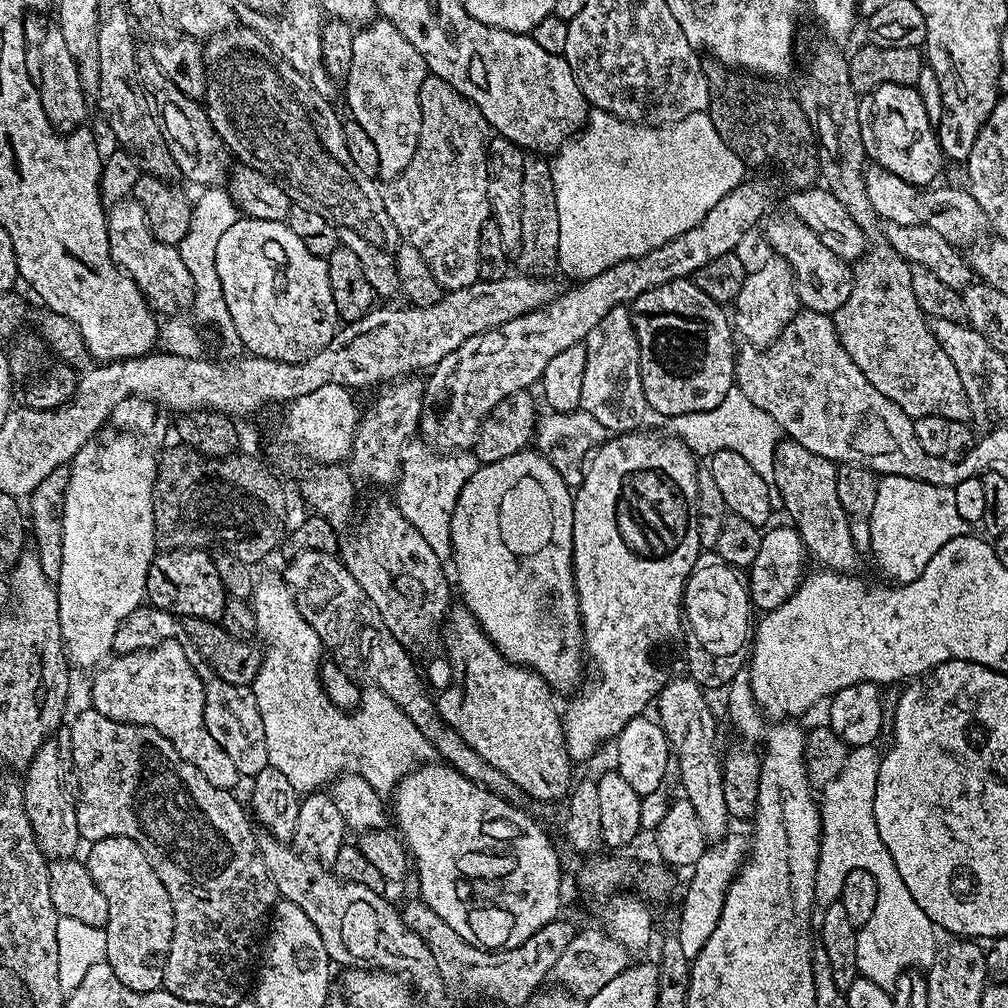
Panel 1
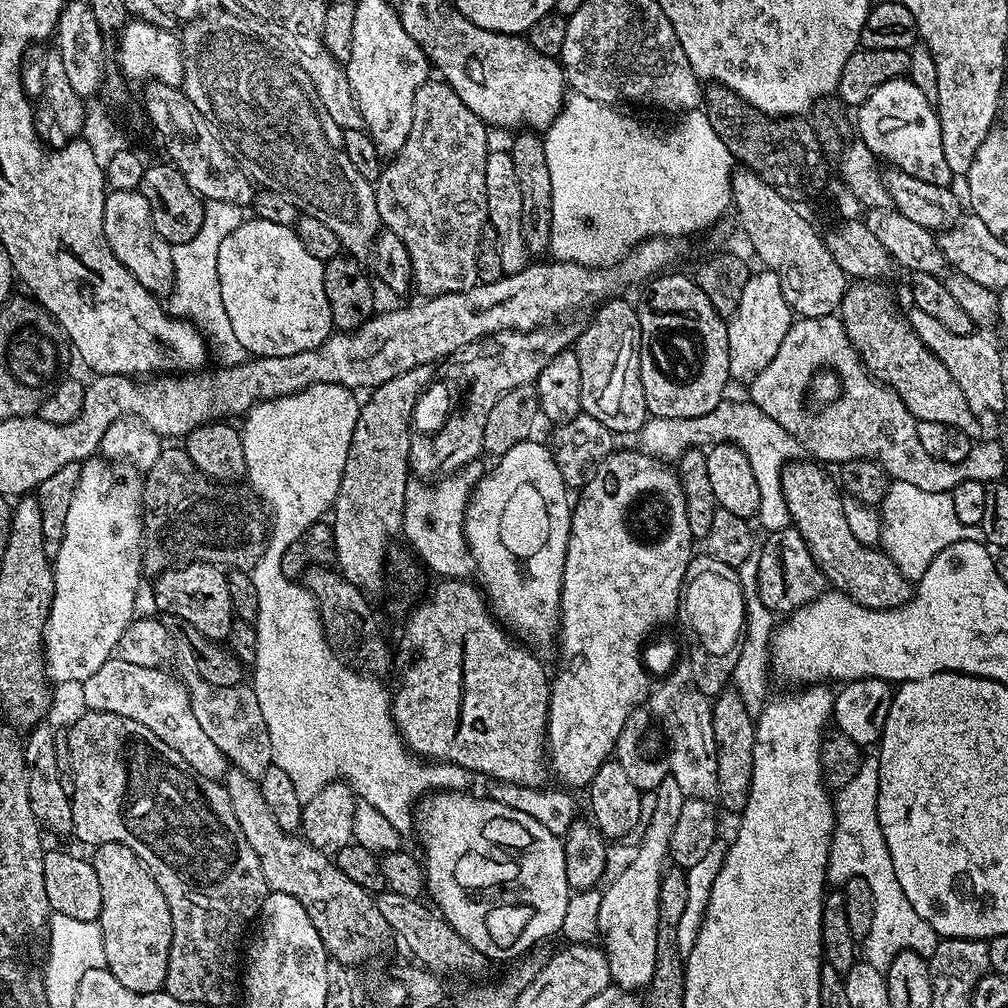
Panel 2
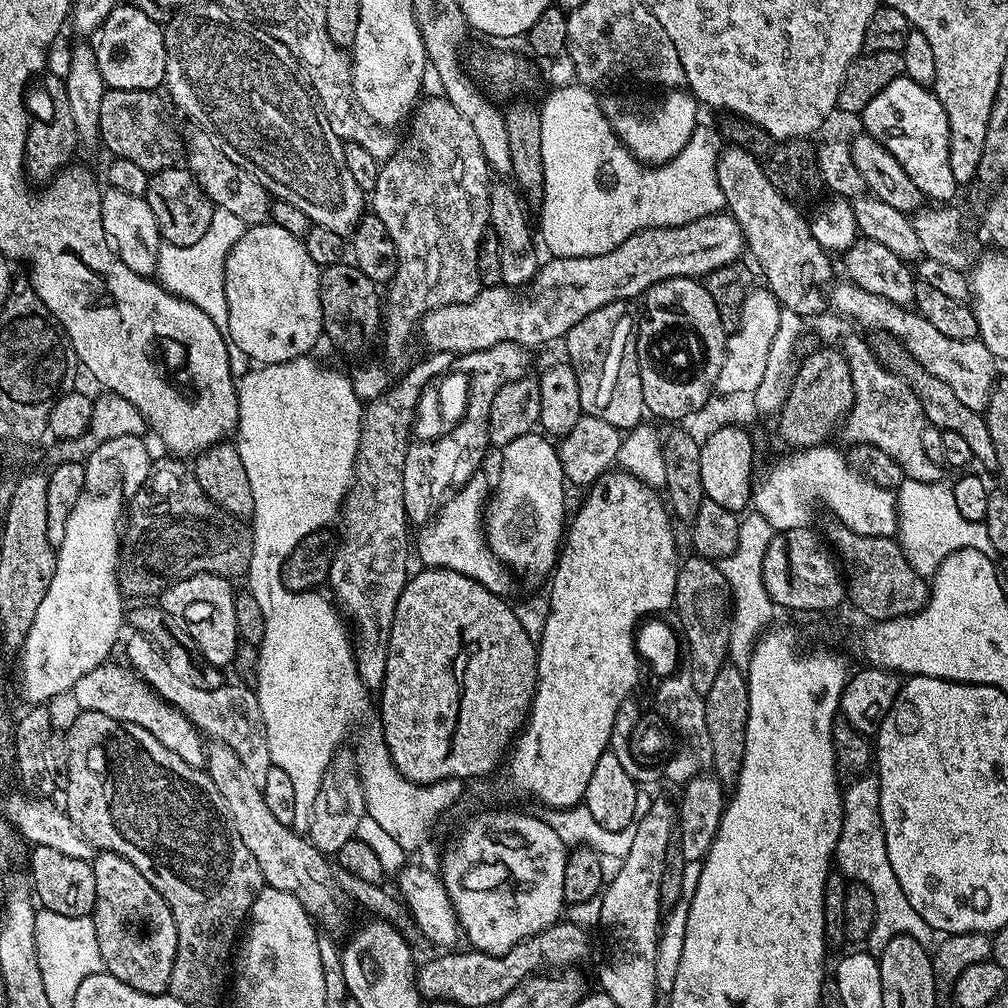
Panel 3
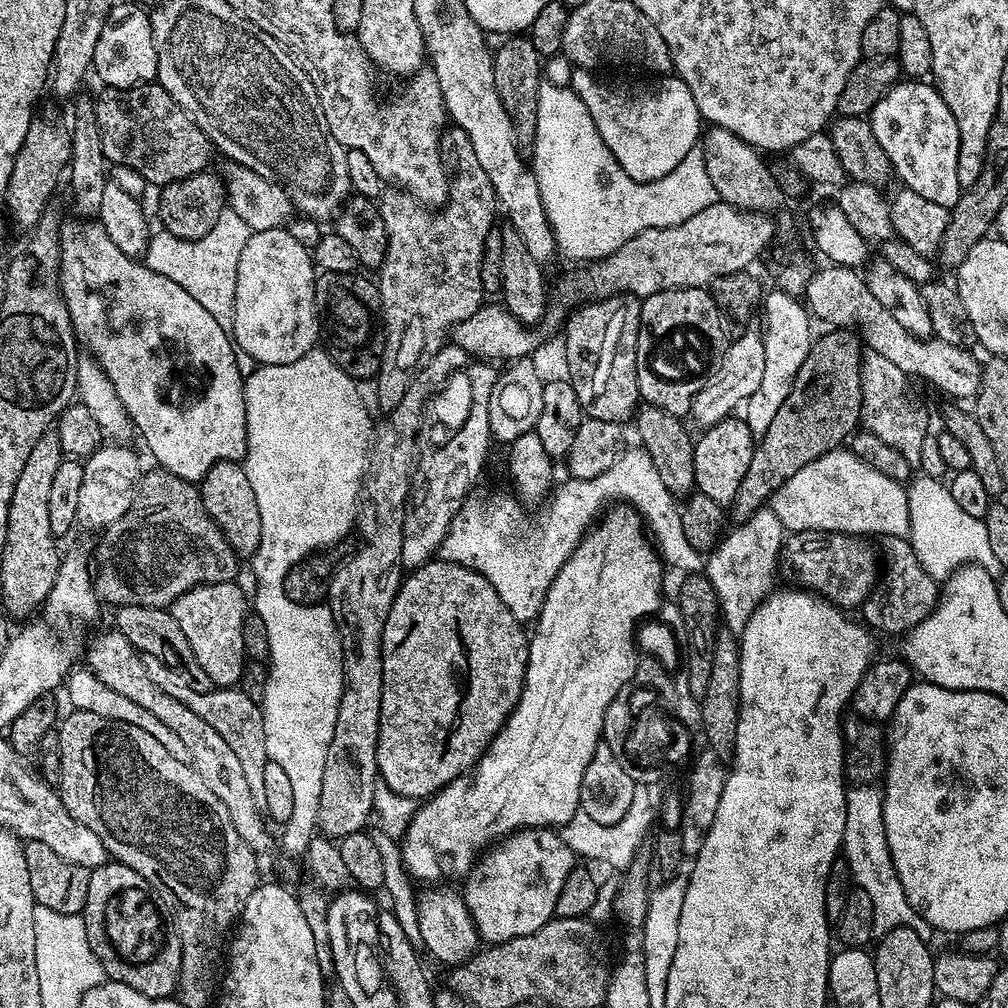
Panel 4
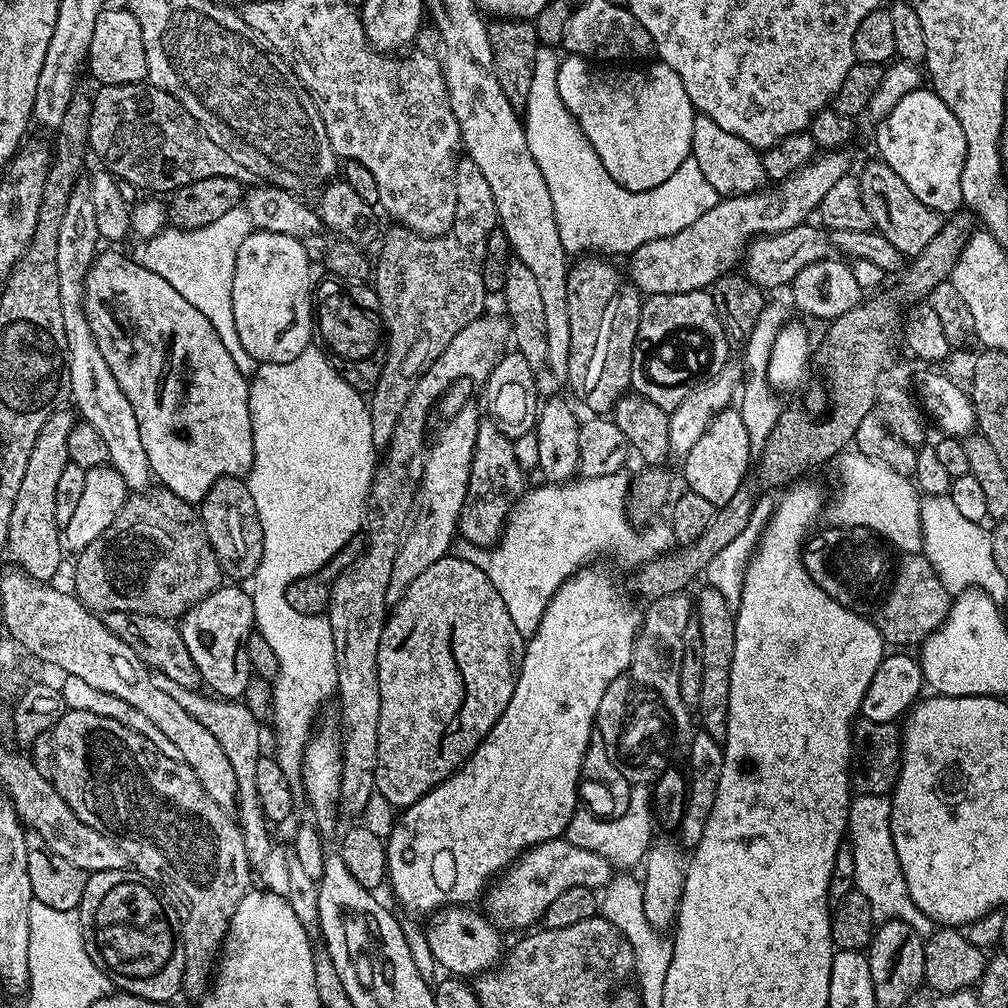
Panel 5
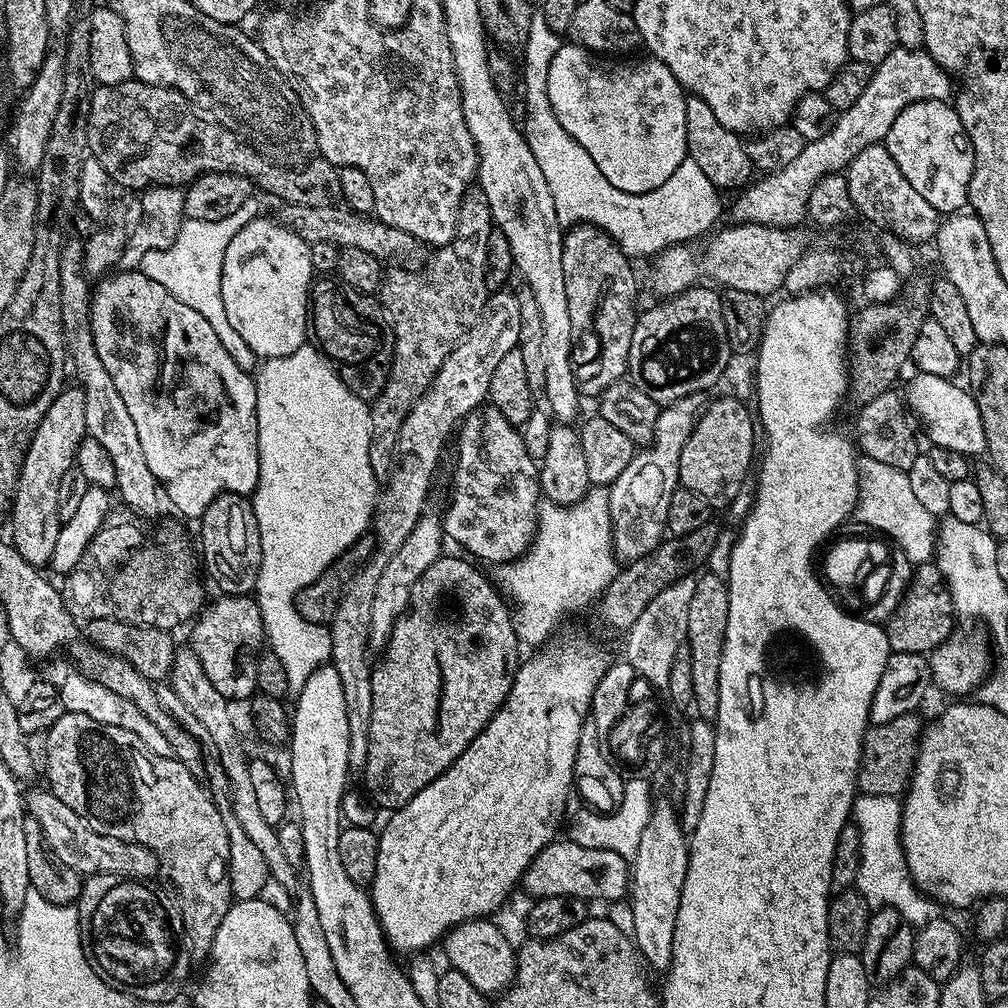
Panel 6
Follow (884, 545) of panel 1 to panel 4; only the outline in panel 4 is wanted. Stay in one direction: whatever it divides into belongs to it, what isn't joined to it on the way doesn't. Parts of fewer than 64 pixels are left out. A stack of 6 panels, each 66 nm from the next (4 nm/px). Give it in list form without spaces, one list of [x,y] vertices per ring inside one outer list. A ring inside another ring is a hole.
[[[920,474],[915,477],[914,484],[921,488],[920,500],[910,499],[906,539],[911,542],[914,554],[918,554],[922,570],[926,570],[930,578],[943,582],[949,580],[964,564],[991,565],[994,555],[983,520],[963,512],[958,502],[954,502],[954,494],[950,494],[948,484],[943,479]]]

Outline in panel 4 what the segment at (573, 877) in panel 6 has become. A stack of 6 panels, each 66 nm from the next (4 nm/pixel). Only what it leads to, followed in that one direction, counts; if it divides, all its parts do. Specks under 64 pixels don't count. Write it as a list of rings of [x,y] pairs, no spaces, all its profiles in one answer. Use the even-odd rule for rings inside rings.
[[[521,828],[519,832],[505,836],[491,850],[485,851],[473,864],[462,887],[464,901],[474,918],[481,941],[488,946],[507,944],[514,938],[534,934],[546,926],[546,922],[556,916],[556,903],[558,894],[562,894],[562,882],[566,882],[573,867],[574,857],[570,846],[566,846],[566,842],[562,842],[555,831],[547,828]]]

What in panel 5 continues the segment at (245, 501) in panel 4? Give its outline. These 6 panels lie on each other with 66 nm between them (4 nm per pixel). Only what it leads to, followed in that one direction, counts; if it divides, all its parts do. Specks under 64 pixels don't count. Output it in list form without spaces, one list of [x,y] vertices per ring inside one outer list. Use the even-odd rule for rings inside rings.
[[[223,476],[206,490],[203,500],[198,505],[200,521],[204,524],[206,534],[210,538],[210,546],[220,563],[220,571],[229,581],[248,582],[253,579],[262,562],[262,522],[258,518],[258,506],[254,506],[254,497],[250,495],[247,483],[239,476]]]

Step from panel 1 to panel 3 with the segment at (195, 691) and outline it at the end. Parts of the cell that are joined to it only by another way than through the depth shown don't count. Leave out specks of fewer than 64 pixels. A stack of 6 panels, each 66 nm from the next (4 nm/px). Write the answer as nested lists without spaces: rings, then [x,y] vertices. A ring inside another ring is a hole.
[[[102,663],[94,670],[90,670],[90,674],[78,678],[71,691],[75,698],[78,698],[78,706],[81,707],[82,712],[106,714],[106,718],[142,726],[142,730],[150,730],[150,734],[154,734],[154,738],[158,738],[158,742],[162,742],[166,750],[174,750],[174,754],[178,754],[182,762],[195,768],[204,768],[206,744],[196,725],[169,701],[157,695],[135,672],[127,667],[119,668],[112,663]]]

